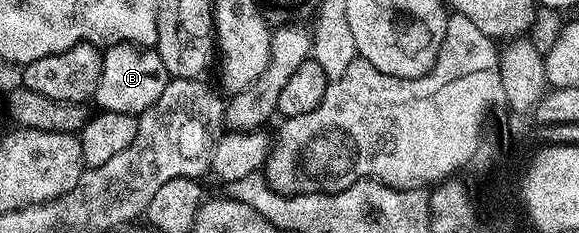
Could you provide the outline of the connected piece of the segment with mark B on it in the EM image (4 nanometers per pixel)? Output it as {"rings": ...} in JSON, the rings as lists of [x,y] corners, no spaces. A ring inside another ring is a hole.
{"rings":[[[112,44],[103,52],[103,65],[101,66],[101,78],[97,82],[94,103],[99,103],[98,107],[105,112],[120,112],[121,114],[136,114],[145,111],[157,98],[161,98],[161,90],[165,90],[168,82],[165,62],[161,62],[158,51],[151,46],[136,46],[134,44]]]}

